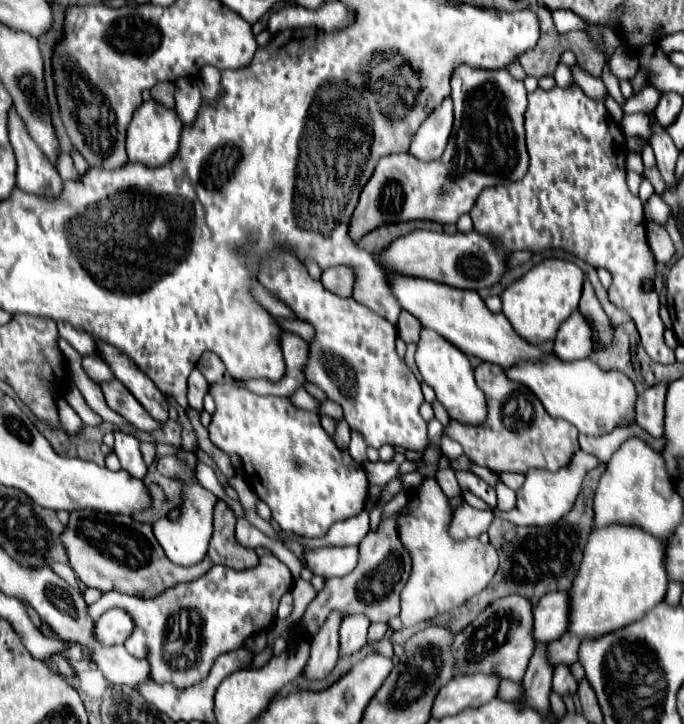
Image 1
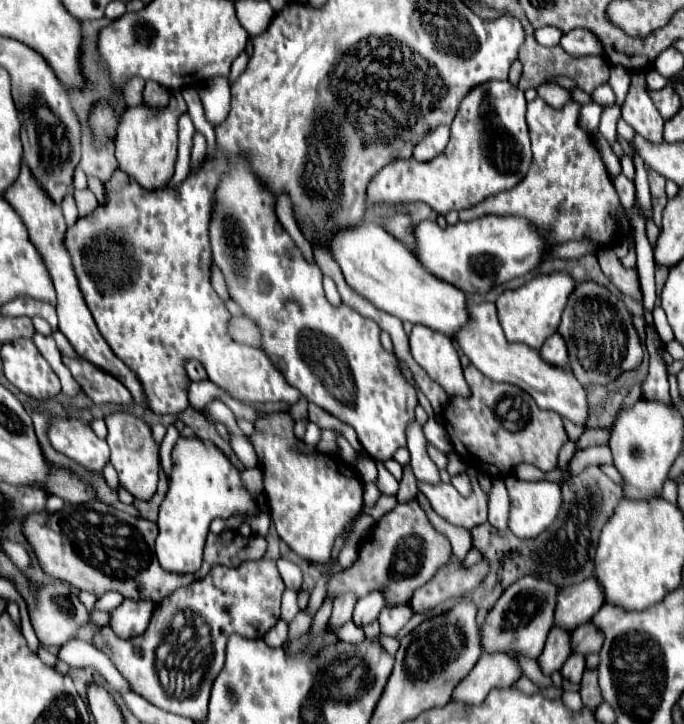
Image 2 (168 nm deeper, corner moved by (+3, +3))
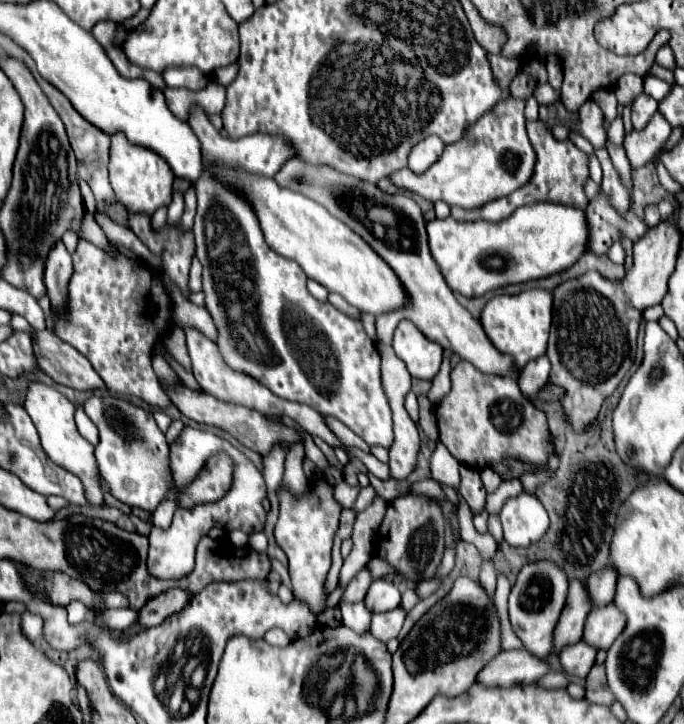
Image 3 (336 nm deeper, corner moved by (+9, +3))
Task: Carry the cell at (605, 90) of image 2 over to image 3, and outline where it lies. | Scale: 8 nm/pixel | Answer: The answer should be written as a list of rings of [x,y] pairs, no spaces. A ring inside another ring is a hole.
[[[600,89],[600,91],[596,91],[596,93],[592,95],[592,99],[594,99],[594,101],[600,105],[600,109],[604,111],[604,119],[606,119],[608,123],[612,123],[614,117],[616,117],[616,105],[618,105],[614,91],[612,91],[612,89]]]

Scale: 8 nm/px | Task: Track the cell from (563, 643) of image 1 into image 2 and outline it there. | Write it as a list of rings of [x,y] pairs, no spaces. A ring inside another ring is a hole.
[[[584,623],[572,631],[572,649],[576,653],[584,653],[584,655],[598,653],[602,641],[604,641],[602,633],[592,623]]]

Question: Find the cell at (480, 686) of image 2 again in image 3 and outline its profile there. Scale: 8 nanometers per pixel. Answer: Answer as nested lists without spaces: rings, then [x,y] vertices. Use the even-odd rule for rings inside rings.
[[[514,649],[498,653],[478,675],[478,683],[482,685],[530,685],[540,681],[550,671],[548,661],[538,659],[534,663],[534,655],[528,649]]]

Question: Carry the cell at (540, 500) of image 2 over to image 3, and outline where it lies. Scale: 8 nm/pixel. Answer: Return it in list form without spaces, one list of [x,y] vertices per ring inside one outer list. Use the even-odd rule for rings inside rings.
[[[520,493],[504,503],[500,511],[504,541],[510,547],[528,547],[542,539],[548,529],[548,513],[534,497]]]

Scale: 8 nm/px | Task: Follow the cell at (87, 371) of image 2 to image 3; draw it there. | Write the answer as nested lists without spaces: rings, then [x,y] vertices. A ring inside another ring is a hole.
[[[36,331],[32,339],[32,349],[38,367],[56,383],[78,391],[104,389],[104,383],[90,361],[68,343],[54,337],[52,331]]]

